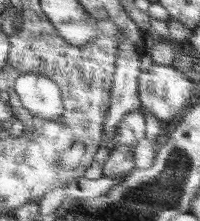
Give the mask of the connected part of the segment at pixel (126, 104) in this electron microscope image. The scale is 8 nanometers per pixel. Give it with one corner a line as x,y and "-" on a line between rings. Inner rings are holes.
127,41
119,43
120,54
118,67
114,73
114,81
110,93
110,106
105,118
102,142
107,147
107,159
113,153
113,139
119,122
130,111
141,108
138,96
140,55
135,53
135,47

